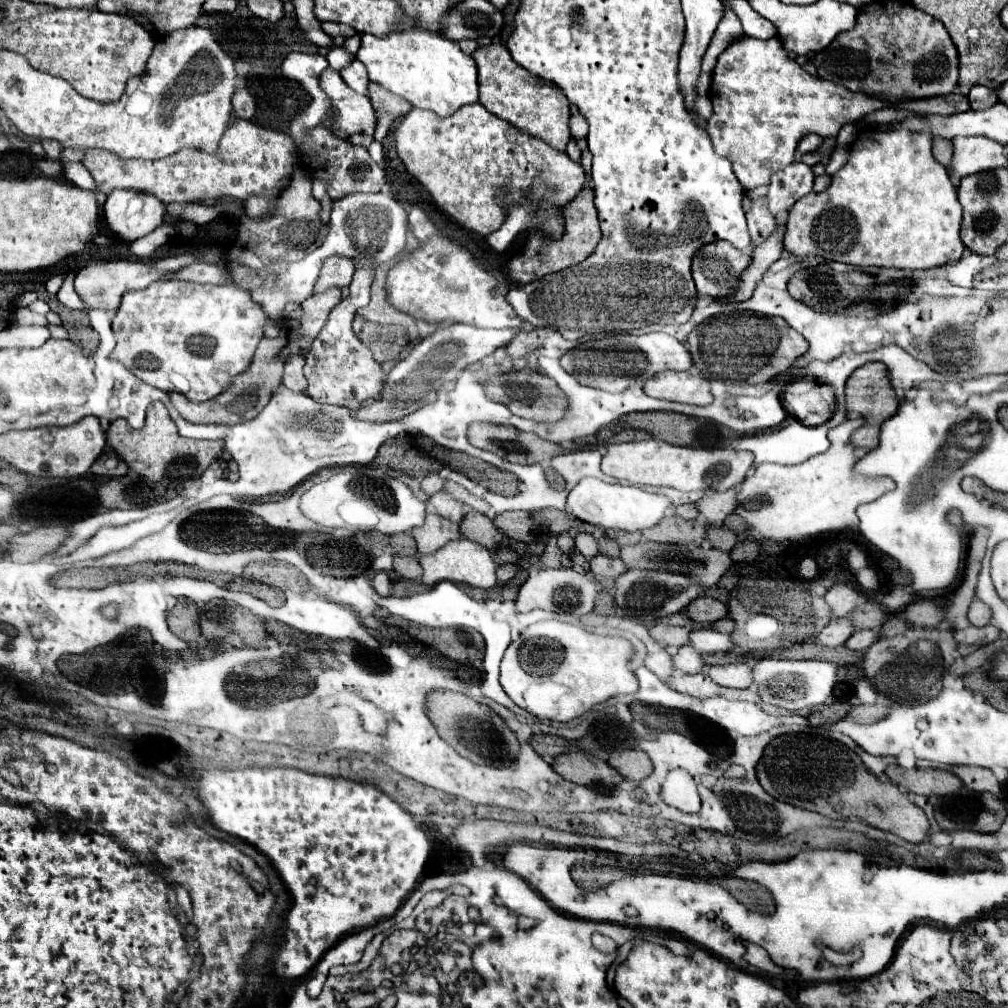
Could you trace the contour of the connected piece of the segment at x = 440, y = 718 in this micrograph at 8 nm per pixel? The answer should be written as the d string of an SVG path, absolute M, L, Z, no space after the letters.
M438 690L432 692L428 696L428 716L432 718L438 734L456 750L462 750L462 746L466 746L468 750L476 752L480 758L470 758L476 764L488 764L488 766L510 766L518 752L520 752L520 744L516 734L506 726L506 722L492 712L486 706L476 704L472 698L458 694L458 692L450 692L450 690Z

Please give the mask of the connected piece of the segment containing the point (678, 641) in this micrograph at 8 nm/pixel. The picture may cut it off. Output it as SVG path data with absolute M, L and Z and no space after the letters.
M656 626L652 628L652 636L656 638L656 642L664 644L664 646L684 646L688 642L688 628L674 628L674 626Z

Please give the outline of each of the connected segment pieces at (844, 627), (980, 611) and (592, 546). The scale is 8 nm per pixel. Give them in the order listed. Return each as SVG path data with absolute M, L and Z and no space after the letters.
M834 618L830 624L818 634L816 644L818 646L840 646L844 644L854 632L854 626L848 618Z
M978 598L972 600L970 610L968 610L968 620L970 620L972 626L986 626L986 624L990 624L990 614L992 612L988 610L988 606L984 606L984 602L980 602Z
M580 532L580 534L576 534L576 550L578 550L586 560L590 560L590 558L594 558L594 556L598 554L598 542L596 542L596 538L594 538L592 534Z

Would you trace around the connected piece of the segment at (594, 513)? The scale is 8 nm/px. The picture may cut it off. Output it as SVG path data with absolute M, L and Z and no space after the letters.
M584 478L580 480L568 494L566 510L572 512L578 520L590 522L594 526L600 526L604 530L646 530L660 522L660 518L670 516L674 506L668 496L648 492L640 486L622 486L622 484L606 484L598 478Z

